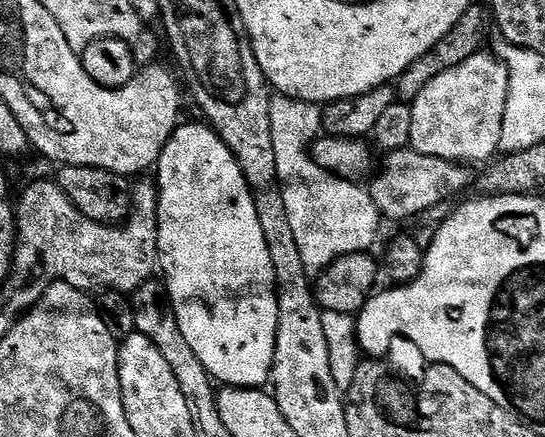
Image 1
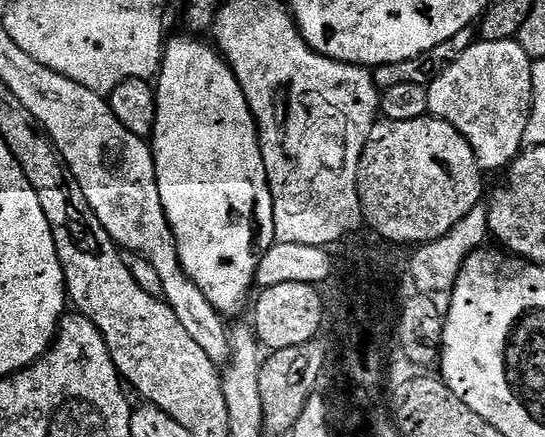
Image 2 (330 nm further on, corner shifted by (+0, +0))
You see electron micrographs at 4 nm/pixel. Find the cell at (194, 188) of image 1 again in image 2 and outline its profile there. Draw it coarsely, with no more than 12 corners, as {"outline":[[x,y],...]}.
{"outline":[[167,41],[150,143],[188,277],[244,308],[277,239],[260,129],[211,43]]}

